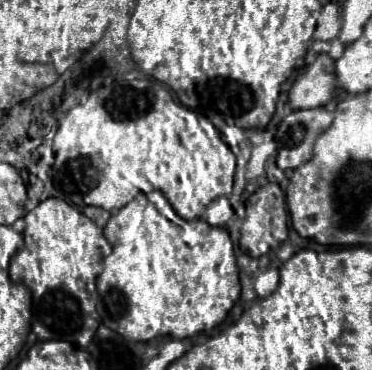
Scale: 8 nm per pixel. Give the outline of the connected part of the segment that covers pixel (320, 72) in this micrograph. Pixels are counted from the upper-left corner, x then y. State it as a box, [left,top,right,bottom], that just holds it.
[289,54,335,110]

